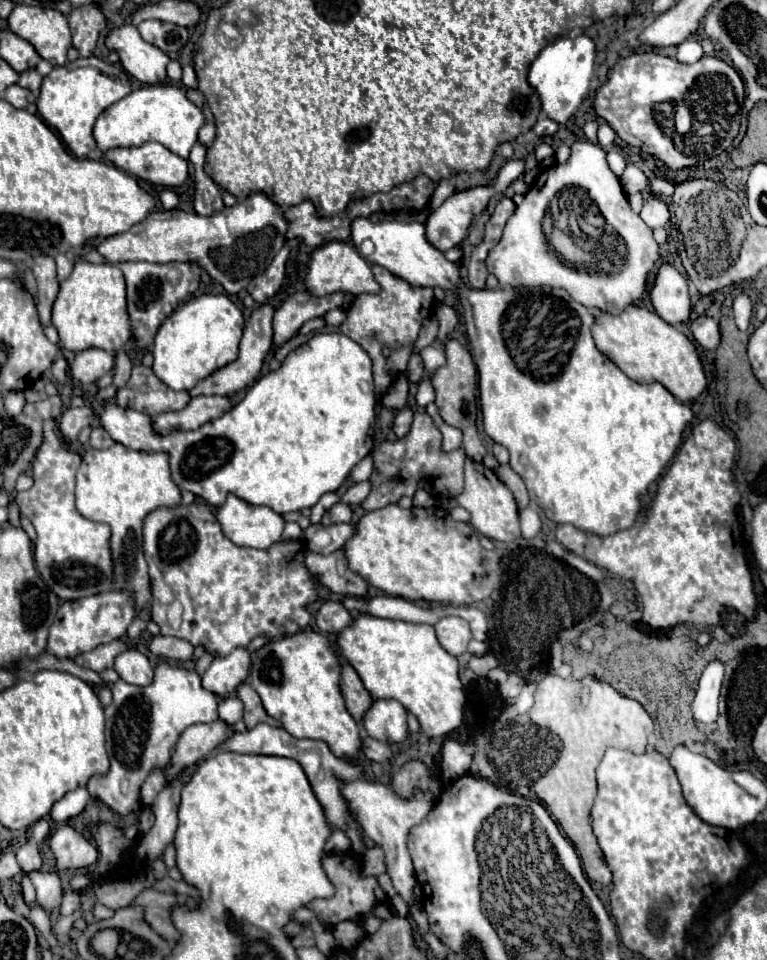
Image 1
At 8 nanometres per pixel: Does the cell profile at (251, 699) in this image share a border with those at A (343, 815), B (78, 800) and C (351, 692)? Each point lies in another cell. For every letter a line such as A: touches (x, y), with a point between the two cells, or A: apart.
A: touches (260, 723)
B: apart
C: apart

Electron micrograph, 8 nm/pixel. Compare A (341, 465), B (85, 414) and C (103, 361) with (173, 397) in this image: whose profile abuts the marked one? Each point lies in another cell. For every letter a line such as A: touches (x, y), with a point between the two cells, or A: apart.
A: touches (132, 408)
B: apart
C: apart

